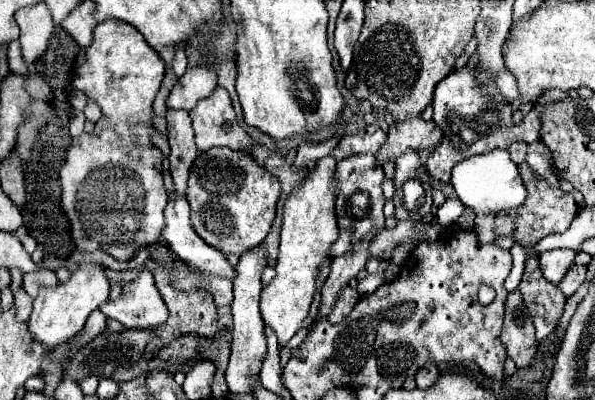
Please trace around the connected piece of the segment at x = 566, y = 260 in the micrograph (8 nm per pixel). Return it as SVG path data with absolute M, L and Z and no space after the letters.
M555 249L555 251L539 253L543 277L551 283L559 283L567 273L567 269L573 265L573 259L575 259L573 249Z

